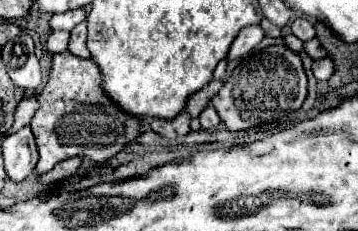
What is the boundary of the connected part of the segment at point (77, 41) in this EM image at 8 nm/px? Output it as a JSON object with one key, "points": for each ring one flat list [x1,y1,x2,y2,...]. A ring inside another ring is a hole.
{"points":[[86,21,78,23,74,29,72,29,72,39,70,39,70,51,78,57,90,57,90,51,86,49]]}

